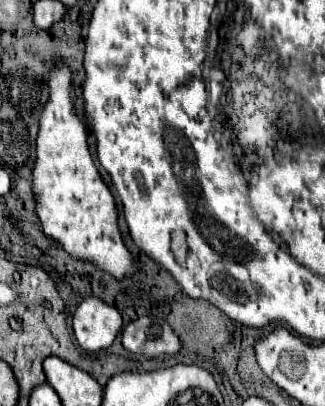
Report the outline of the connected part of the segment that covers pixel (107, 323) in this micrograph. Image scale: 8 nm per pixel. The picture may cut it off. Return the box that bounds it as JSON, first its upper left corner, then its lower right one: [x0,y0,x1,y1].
[73,296,121,352]

